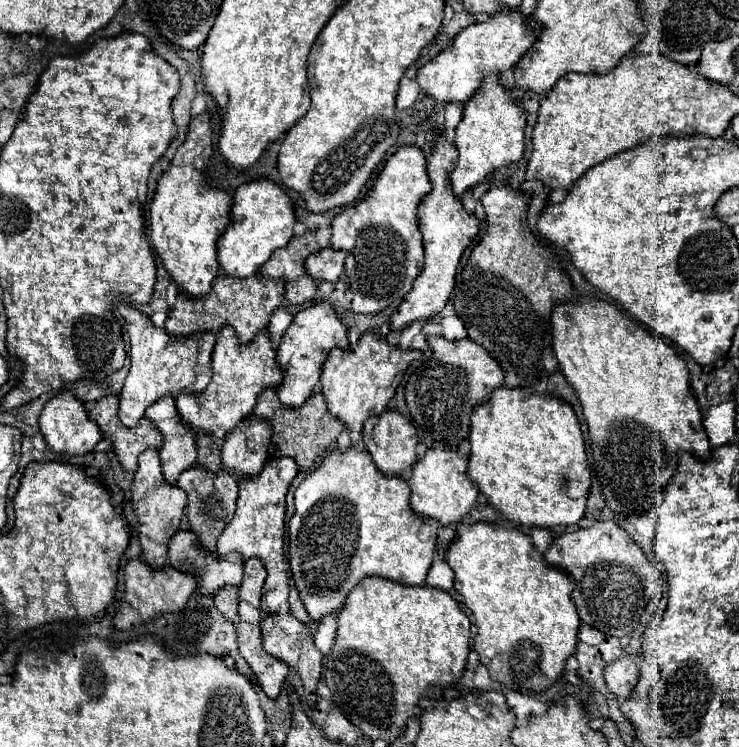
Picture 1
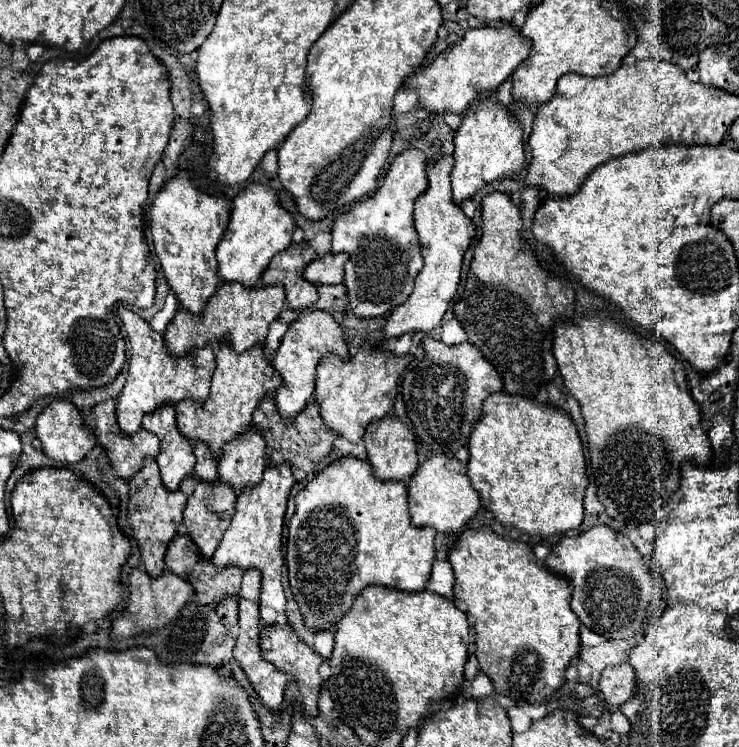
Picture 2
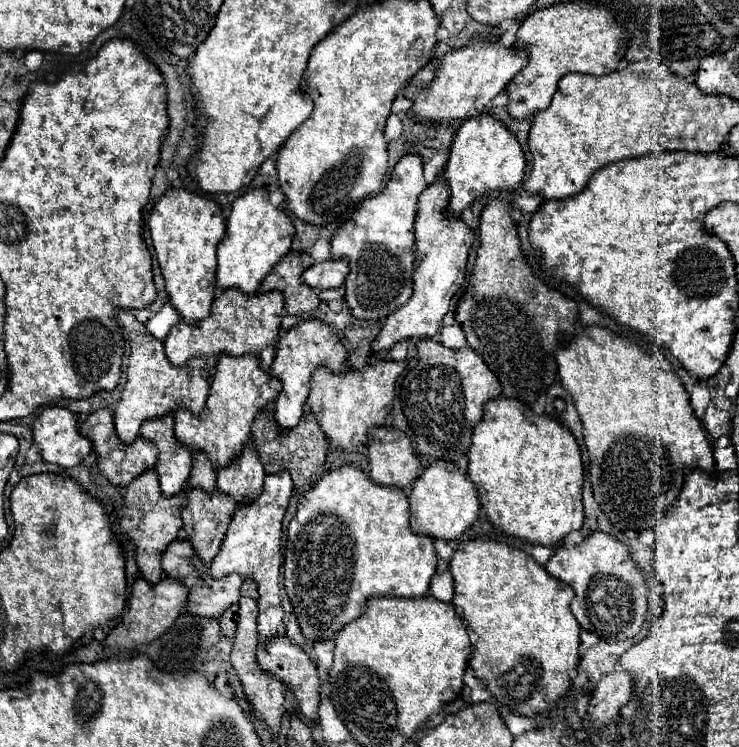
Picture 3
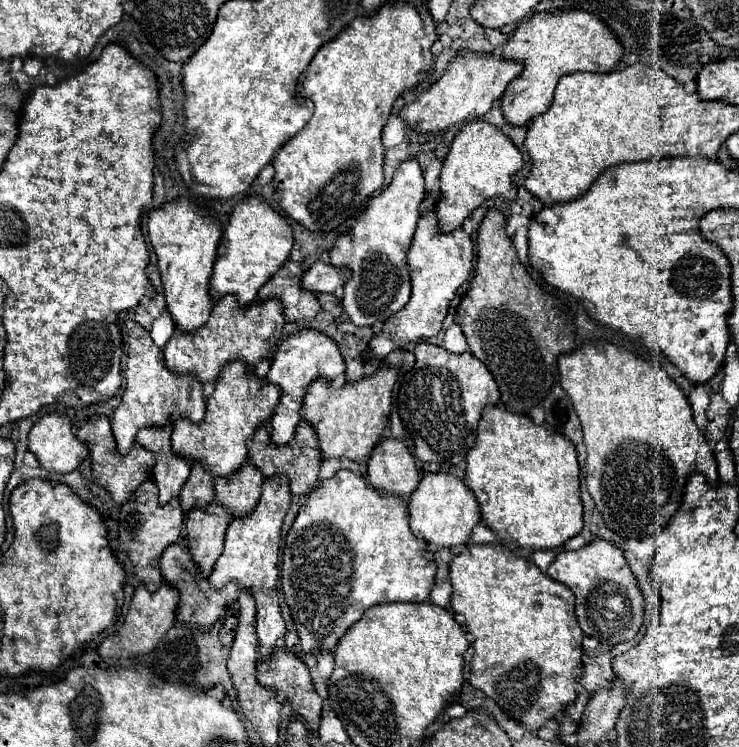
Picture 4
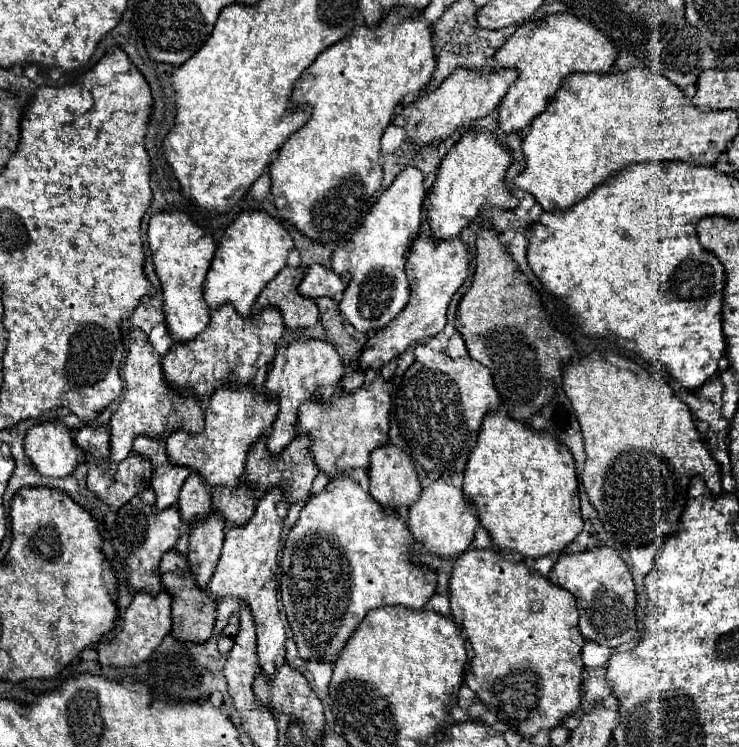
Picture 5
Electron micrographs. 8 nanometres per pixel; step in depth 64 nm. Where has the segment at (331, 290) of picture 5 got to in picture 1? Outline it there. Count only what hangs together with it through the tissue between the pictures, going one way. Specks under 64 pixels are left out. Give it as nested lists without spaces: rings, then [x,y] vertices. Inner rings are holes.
[[[322,248],[314,254],[310,254],[304,262],[306,272],[314,280],[328,280],[336,282],[340,274],[344,272],[344,258],[348,256],[346,250],[334,250],[334,248]]]

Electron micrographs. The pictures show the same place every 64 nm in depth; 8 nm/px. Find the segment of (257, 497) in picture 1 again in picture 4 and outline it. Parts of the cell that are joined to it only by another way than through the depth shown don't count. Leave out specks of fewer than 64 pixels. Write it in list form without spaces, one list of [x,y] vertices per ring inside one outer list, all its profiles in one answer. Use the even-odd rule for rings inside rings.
[[[274,476],[264,480],[262,486],[262,496],[256,508],[246,514],[238,516],[230,522],[226,530],[226,540],[224,540],[224,552],[214,564],[212,574],[208,576],[210,584],[214,588],[222,588],[230,580],[236,580],[240,588],[248,588],[256,600],[256,624],[258,624],[258,642],[260,642],[260,654],[268,658],[272,650],[278,646],[278,642],[284,638],[286,628],[284,620],[280,614],[280,604],[278,604],[278,586],[280,586],[280,568],[278,568],[278,556],[280,556],[280,526],[282,520],[288,512],[290,506],[290,484],[288,476]]]

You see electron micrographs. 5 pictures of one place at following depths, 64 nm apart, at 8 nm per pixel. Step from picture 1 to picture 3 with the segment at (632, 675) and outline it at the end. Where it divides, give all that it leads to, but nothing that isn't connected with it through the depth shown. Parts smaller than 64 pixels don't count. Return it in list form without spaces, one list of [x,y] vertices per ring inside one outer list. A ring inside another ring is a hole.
[[[616,670],[612,674],[606,674],[596,684],[590,706],[588,706],[588,718],[592,722],[592,728],[600,730],[614,722],[614,716],[620,712],[624,704],[628,704],[632,696],[632,678],[624,670]]]

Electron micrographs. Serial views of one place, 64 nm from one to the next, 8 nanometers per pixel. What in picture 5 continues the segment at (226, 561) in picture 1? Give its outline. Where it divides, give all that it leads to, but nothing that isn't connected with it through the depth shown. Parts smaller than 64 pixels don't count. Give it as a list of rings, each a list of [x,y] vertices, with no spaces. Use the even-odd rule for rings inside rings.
[[[176,548],[168,550],[162,556],[160,562],[160,576],[162,576],[162,584],[164,588],[170,592],[172,596],[172,634],[178,636],[178,640],[186,640],[186,642],[204,642],[212,636],[212,628],[216,622],[216,606],[218,600],[210,598],[206,590],[202,590],[188,566],[186,556],[182,556]]]

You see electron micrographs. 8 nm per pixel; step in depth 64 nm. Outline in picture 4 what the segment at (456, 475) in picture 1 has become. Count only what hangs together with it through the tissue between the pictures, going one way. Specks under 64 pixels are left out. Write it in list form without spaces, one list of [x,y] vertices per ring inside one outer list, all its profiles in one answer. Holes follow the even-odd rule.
[[[428,472],[408,500],[410,530],[416,538],[424,538],[434,548],[454,548],[468,542],[472,528],[480,520],[480,506],[474,492],[462,478],[450,472]]]

